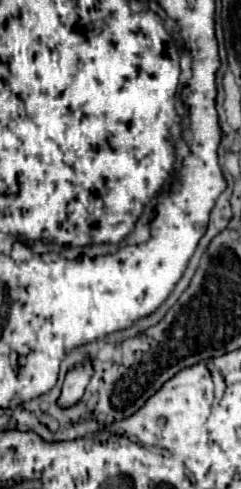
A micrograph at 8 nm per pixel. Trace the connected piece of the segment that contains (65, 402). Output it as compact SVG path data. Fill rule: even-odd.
M82 364L80 368L74 368L66 374L66 380L64 380L64 386L62 386L62 394L58 398L58 406L60 408L72 408L80 402L80 398L84 396L84 390L86 390L86 384L92 376L92 368L90 364Z

